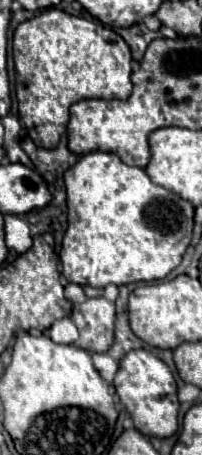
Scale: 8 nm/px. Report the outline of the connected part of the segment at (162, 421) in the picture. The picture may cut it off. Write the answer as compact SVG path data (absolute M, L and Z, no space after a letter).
M143 348L127 352L119 362L119 370L113 380L113 386L115 386L115 392L121 400L121 404L127 408L135 428L141 434L167 438L177 432L179 400L177 400L175 378L171 374L169 366L163 360L159 360L155 354L151 354L149 350L143 350Z

